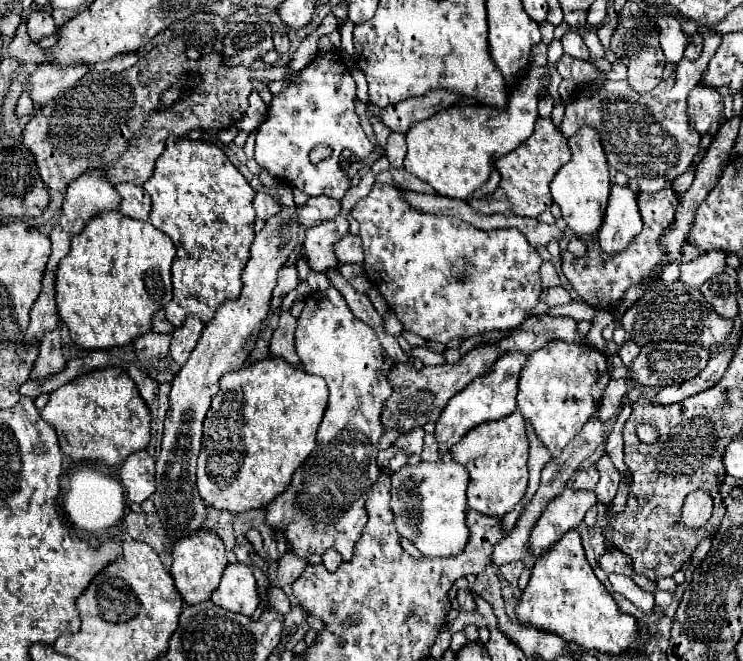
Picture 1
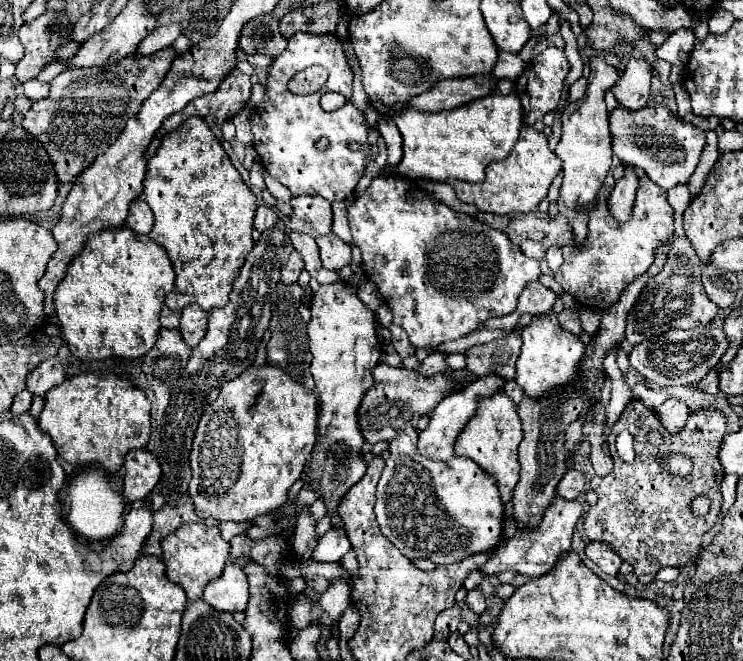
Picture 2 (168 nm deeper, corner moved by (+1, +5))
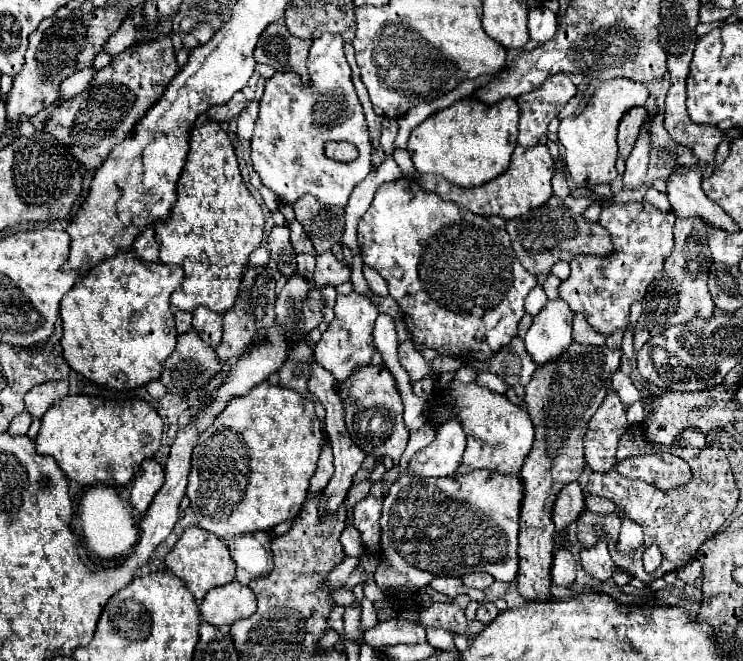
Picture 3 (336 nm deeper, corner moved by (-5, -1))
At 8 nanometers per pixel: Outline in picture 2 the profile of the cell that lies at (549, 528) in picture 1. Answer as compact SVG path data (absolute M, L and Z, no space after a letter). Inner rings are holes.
M556 495L552 499L552 503L546 507L544 517L540 521L540 525L536 527L520 527L516 531L516 535L506 541L498 553L494 553L482 567L480 571L484 571L486 575L492 573L500 573L500 571L518 571L518 573L526 573L530 577L540 577L544 573L548 573L552 569L552 565L558 561L558 557L566 551L570 551L570 541L572 541L572 533L576 527L576 521L582 517L582 505L578 501L568 501L560 495Z

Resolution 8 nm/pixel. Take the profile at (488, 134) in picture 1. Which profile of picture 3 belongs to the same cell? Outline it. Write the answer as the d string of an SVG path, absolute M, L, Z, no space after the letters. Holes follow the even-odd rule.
M460 99L452 103L450 107L436 111L430 115L424 123L420 123L408 139L408 153L414 161L414 167L418 173L434 173L444 179L448 179L454 185L460 187L476 187L492 181L494 177L502 175L508 169L510 155L516 147L516 133L518 133L518 119L520 119L520 109L516 105L516 99L502 99L494 105L486 105L478 99Z

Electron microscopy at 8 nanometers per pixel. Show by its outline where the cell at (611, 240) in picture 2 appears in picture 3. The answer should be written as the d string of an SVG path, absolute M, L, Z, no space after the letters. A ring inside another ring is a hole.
M646 201L604 205L600 223L610 231L616 251L608 257L579 255L586 257L575 258L570 263L570 277L558 287L560 297L570 305L574 313L584 315L594 331L606 337L618 329L626 329L630 323L630 305L644 297L648 283L662 271L664 259L674 247L674 221L676 215L672 211L660 211Z

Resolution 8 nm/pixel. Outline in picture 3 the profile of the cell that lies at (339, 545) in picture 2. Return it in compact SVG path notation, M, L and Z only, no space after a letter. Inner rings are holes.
M348 525L340 537L340 543L346 551L346 555L354 555L354 557L360 557L364 553L364 547L362 547L362 539L360 539L360 533L356 527Z

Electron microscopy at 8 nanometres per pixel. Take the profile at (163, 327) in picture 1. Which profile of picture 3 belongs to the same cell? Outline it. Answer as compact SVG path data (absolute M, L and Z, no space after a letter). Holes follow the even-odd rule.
M176 311L176 331L186 333L192 327L192 313L188 311Z

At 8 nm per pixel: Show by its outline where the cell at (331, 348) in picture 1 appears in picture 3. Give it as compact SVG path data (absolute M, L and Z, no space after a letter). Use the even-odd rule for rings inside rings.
M350 293L350 295L338 295L334 313L336 317L328 325L328 329L322 333L322 339L316 343L314 355L318 363L322 363L322 367L326 367L326 371L330 371L334 379L340 383L342 379L348 379L352 375L354 367L370 363L372 353L376 351L372 343L372 329L378 317L378 309L368 297Z

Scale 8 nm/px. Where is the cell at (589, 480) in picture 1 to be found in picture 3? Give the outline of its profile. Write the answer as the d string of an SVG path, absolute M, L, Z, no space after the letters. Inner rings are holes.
M572 481L558 493L554 509L552 509L552 523L556 531L564 531L572 521L576 521L582 509L584 509L582 489L578 481Z

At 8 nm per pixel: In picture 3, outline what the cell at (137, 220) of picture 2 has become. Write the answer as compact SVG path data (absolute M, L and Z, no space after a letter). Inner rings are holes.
M148 227L134 243L134 251L144 261L158 261L158 245L154 239L154 229Z

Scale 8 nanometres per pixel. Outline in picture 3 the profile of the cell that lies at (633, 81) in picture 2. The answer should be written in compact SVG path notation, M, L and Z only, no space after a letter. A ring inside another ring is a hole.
M636 107L636 109L630 109L624 117L622 117L622 123L618 127L618 153L620 157L626 161L632 147L634 147L634 139L638 137L638 131L642 127L642 107Z

